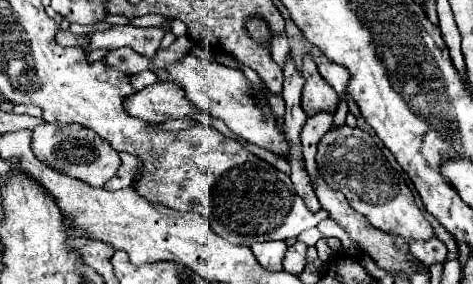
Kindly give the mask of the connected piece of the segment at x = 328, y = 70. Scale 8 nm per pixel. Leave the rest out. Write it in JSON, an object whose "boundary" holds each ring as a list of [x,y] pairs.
{"boundary":[[[320,55],[320,59],[316,57],[316,65],[318,65],[320,75],[326,79],[326,83],[330,83],[340,97],[346,95],[346,85],[348,85],[348,81],[350,81],[350,77],[352,77],[350,71],[348,71],[346,67],[342,67],[342,65],[332,63],[332,61],[330,61],[328,57],[324,57],[324,55]]]}

